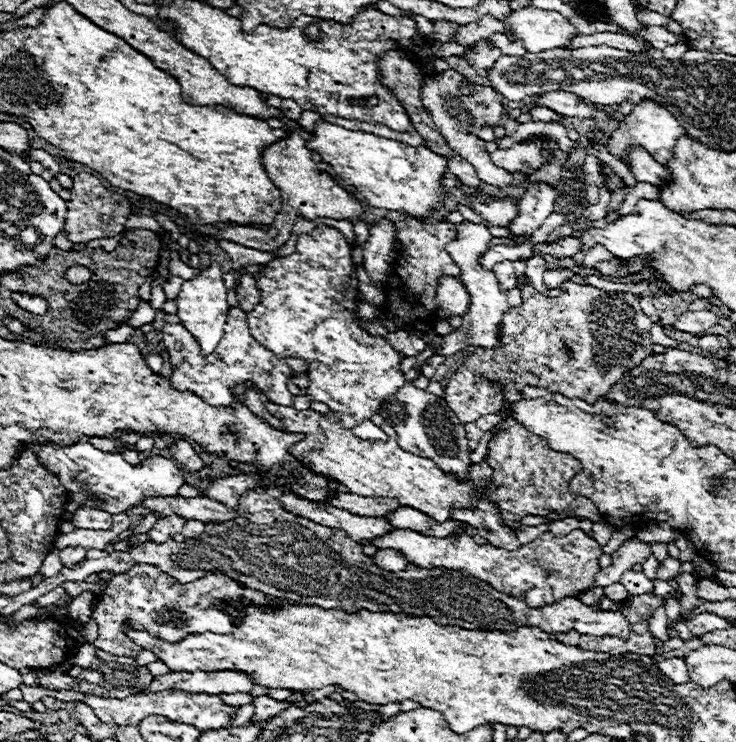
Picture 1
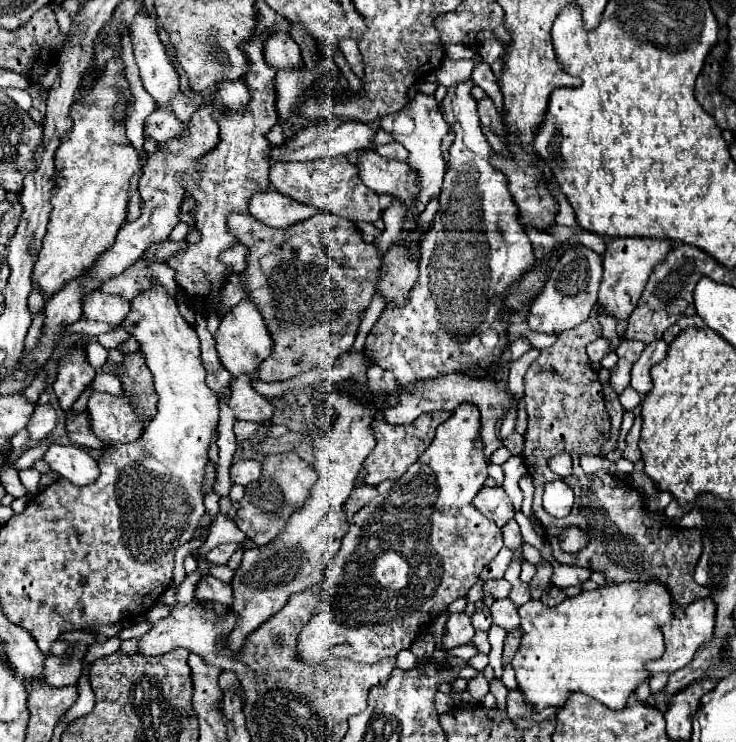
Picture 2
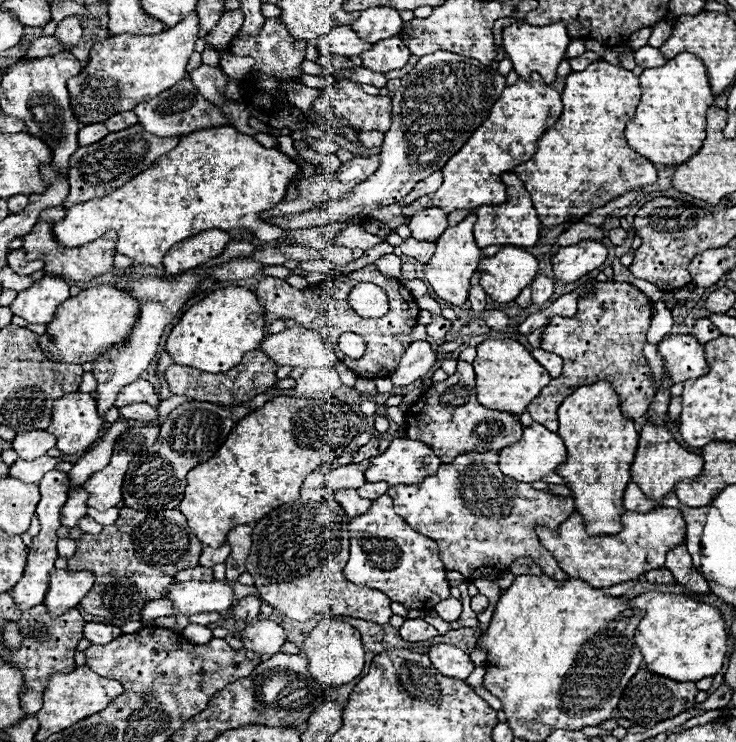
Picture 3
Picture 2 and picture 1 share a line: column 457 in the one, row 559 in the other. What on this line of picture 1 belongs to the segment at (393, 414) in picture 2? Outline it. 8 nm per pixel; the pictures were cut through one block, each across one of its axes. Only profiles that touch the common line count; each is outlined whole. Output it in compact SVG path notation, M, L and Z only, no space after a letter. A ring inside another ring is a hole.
M382 548L378 550L374 556L374 564L382 570L388 570L388 572L402 572L406 570L406 566L410 564L402 552L394 550L394 548Z

